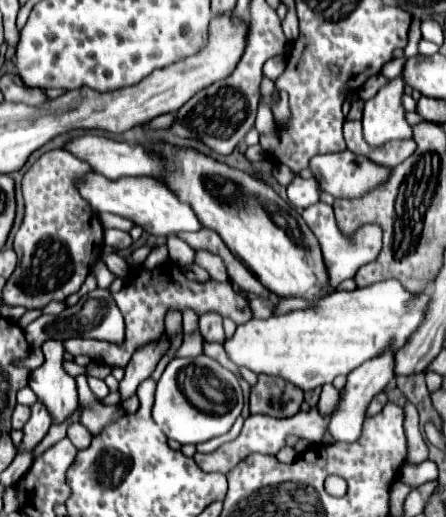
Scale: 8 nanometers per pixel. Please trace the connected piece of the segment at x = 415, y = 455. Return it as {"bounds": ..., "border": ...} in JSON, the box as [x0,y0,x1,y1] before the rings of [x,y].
{"bounds":[404,402,428,466],"border":[[[406,402],[404,406],[404,430],[406,430],[406,438],[408,438],[408,456],[406,456],[406,464],[416,466],[424,460],[428,460],[428,446],[420,434],[420,426],[418,426],[418,410],[414,408],[414,404]]]}

